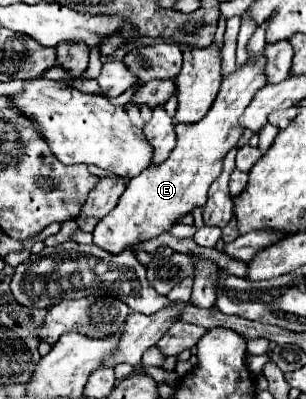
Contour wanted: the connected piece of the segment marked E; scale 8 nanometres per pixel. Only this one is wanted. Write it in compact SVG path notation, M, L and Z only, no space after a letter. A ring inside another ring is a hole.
M263 57L257 63L247 63L233 75L223 79L219 95L207 115L195 125L179 125L177 145L169 159L161 165L147 167L141 175L129 181L125 193L121 195L117 207L105 215L93 231L93 243L109 253L123 253L143 241L155 239L167 233L175 223L179 223L195 207L207 203L207 191L211 183L219 177L223 157L237 145L243 129L239 129L237 119L243 115L255 93L267 83L263 77Z

